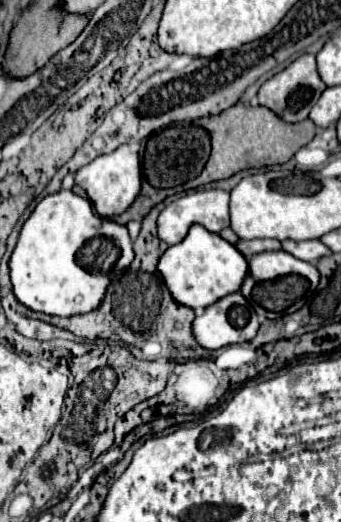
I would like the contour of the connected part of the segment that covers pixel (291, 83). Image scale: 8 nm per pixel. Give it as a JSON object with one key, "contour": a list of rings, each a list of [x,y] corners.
{"contour":[[[303,54],[293,64],[289,64],[283,72],[271,76],[261,88],[259,88],[259,104],[275,112],[285,122],[301,122],[309,116],[311,106],[317,102],[321,92],[325,90],[325,82],[319,78],[315,56]]]}

